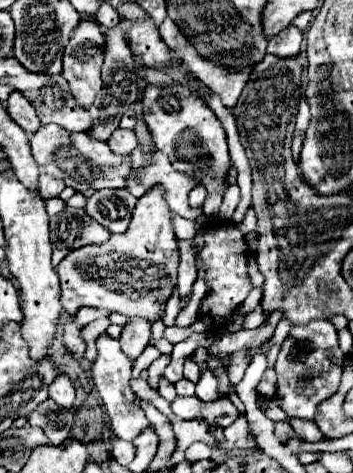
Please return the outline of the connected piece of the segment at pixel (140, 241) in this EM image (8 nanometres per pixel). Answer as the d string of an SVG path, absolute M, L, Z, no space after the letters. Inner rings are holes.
M161 184L151 186L139 200L131 216L131 224L125 234L111 236L105 244L99 246L83 246L77 250L71 250L57 268L59 280L61 280L61 304L69 314L75 314L81 306L95 306L105 310L115 310L127 318L147 318L149 322L155 322L161 318L163 300L169 300L177 286L177 268L179 268L179 246L177 246L175 230L173 230L173 212L167 206L165 200L165 188ZM115 254L123 258L137 258L137 260L149 260L149 264L97 264L99 256L113 256L111 262L115 262Z

